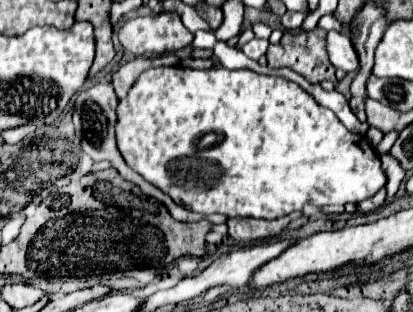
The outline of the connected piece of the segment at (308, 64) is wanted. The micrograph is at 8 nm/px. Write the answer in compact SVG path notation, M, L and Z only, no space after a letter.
M286 31L276 45L268 47L268 67L290 67L302 73L310 83L336 81L336 69L332 67L326 51L326 31Z

